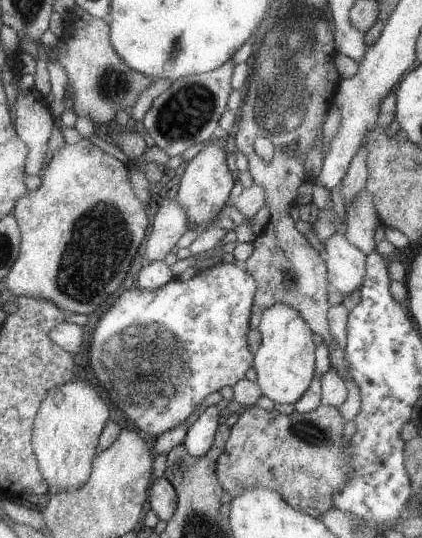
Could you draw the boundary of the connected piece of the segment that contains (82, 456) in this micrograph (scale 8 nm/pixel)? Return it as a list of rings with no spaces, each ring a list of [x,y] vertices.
[[[72,378],[47,391],[35,413],[30,437],[41,478],[47,483],[50,495],[59,490],[77,490],[87,482],[92,460],[98,453],[98,436],[108,418],[107,400],[85,380]]]

